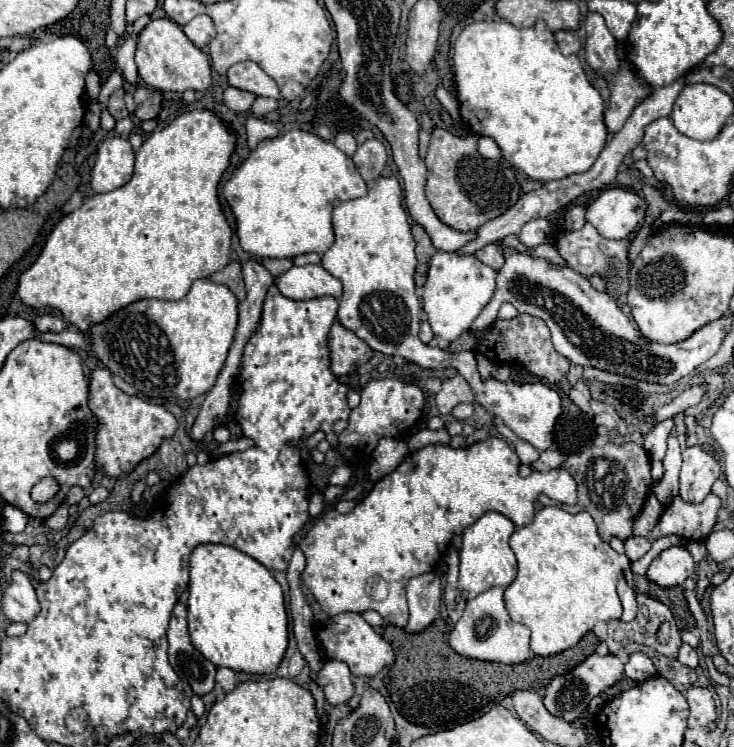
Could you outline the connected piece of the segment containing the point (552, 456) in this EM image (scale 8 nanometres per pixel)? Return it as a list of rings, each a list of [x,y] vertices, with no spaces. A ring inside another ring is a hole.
[[[553,448],[553,450],[547,450],[547,452],[543,452],[543,454],[539,456],[539,460],[533,464],[533,470],[559,468],[559,466],[563,464],[563,460],[565,460],[565,456],[563,456],[557,448]]]

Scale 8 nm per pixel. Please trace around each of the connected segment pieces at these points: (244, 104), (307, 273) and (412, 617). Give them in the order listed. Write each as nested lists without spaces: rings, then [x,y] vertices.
[[[227,88],[225,94],[223,94],[223,102],[227,104],[227,108],[235,110],[235,112],[243,112],[243,110],[249,110],[251,104],[255,102],[255,94],[251,92],[245,92],[245,90],[239,90],[239,88]]]
[[[293,266],[279,278],[275,278],[277,288],[283,296],[291,300],[311,300],[319,296],[333,296],[341,298],[343,286],[341,282],[331,276],[323,266]]]
[[[435,572],[415,576],[407,582],[409,622],[407,632],[415,634],[425,630],[441,610],[441,580]]]

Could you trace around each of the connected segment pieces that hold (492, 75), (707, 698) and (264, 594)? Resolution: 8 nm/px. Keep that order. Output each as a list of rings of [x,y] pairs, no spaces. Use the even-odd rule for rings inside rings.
[[[507,20],[469,24],[455,42],[453,64],[463,120],[469,122],[475,134],[491,136],[499,144],[503,158],[529,178],[549,182],[587,172],[605,148],[607,126],[603,120],[603,98],[587,80],[579,58],[559,52],[553,32],[545,22],[537,22],[531,28],[515,28]]]
[[[691,686],[687,692],[687,702],[691,708],[689,714],[689,728],[705,728],[707,724],[717,720],[717,710],[713,696],[707,688],[697,688]]]
[[[201,544],[191,552],[191,580],[189,580],[189,632],[191,644],[217,668],[227,666],[235,672],[247,674],[271,674],[281,664],[287,644],[289,644],[289,628],[287,628],[287,612],[283,590],[279,582],[271,576],[271,572],[259,564],[255,558],[243,554],[237,548],[223,544]]]

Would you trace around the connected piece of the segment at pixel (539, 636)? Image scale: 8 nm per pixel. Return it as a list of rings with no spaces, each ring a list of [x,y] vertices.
[[[557,506],[541,508],[529,526],[517,528],[509,540],[517,562],[519,572],[511,586],[505,588],[505,606],[509,616],[515,622],[521,622],[531,630],[531,652],[537,656],[553,656],[563,650],[577,646],[577,642],[593,630],[595,622],[619,620],[621,618],[621,600],[617,596],[615,584],[623,574],[621,556],[601,540],[597,534],[597,524],[587,512],[569,514]]]

